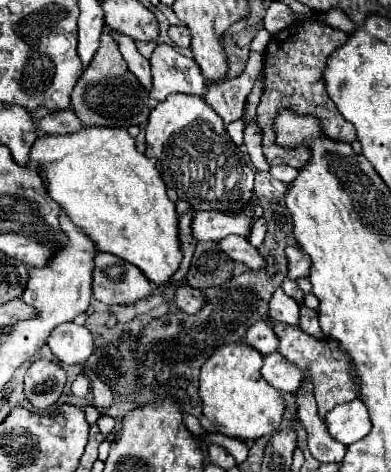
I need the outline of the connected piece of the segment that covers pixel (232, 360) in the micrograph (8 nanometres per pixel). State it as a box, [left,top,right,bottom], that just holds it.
[199,341,285,441]

